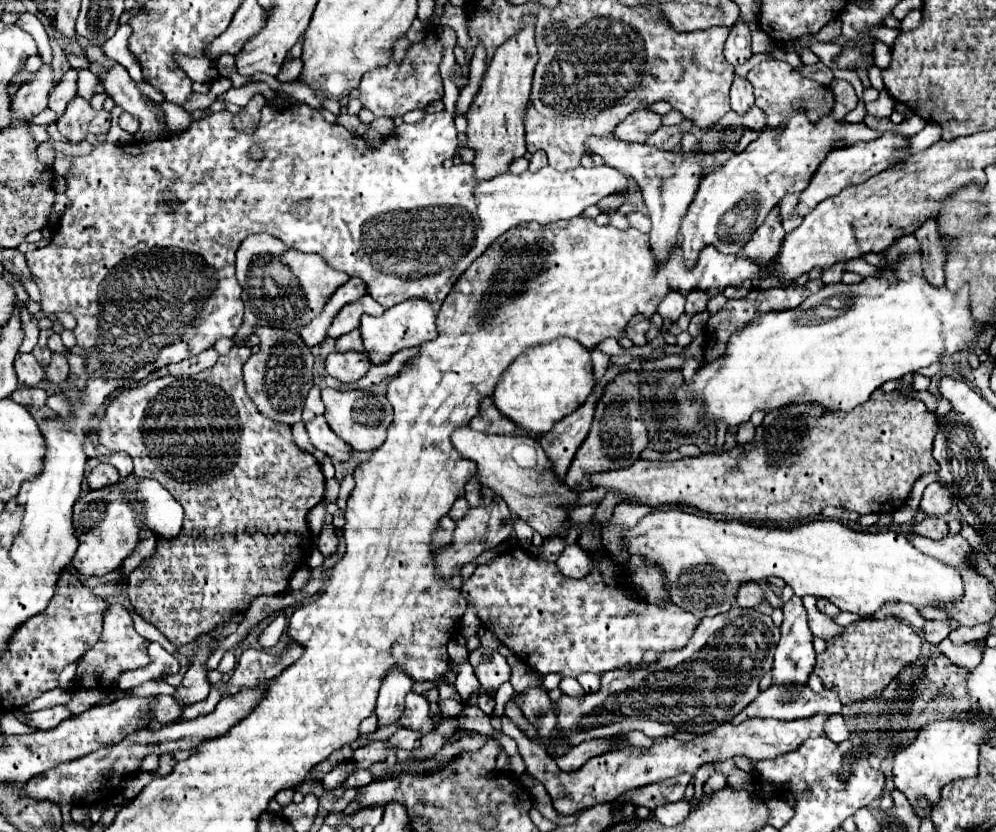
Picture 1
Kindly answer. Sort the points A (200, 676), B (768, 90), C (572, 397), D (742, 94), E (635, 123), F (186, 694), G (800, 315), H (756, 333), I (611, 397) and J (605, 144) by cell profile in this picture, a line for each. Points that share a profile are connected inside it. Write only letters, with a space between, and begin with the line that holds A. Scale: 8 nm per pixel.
A F
B
C
D
E
G H
I
J

